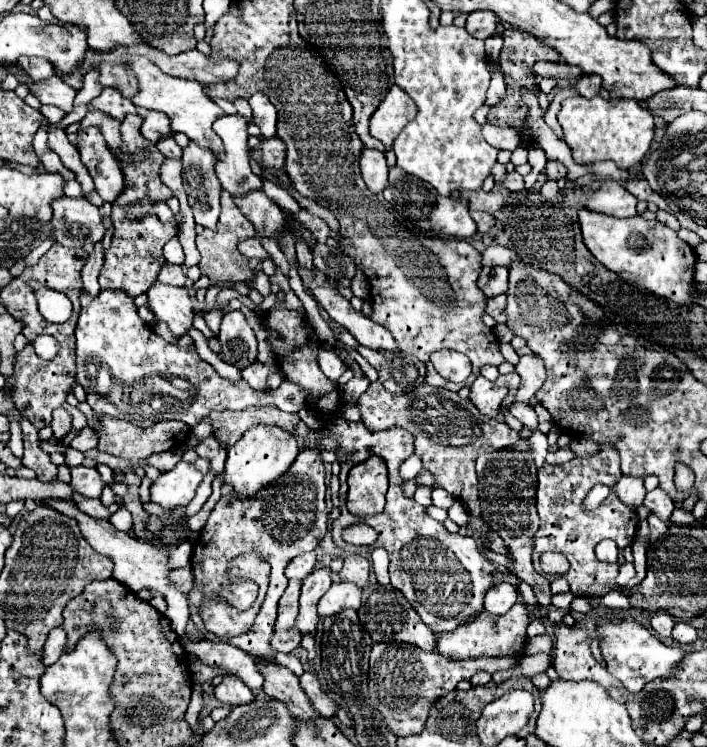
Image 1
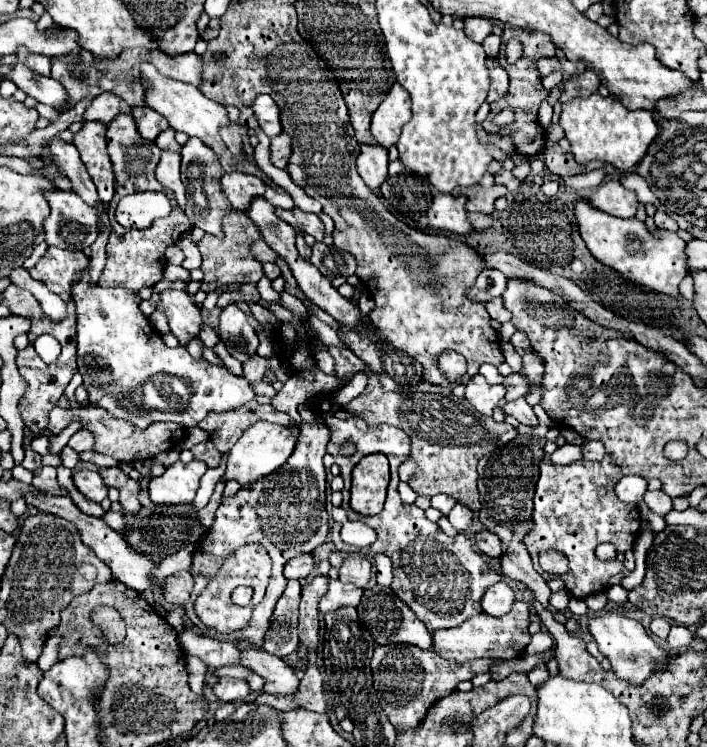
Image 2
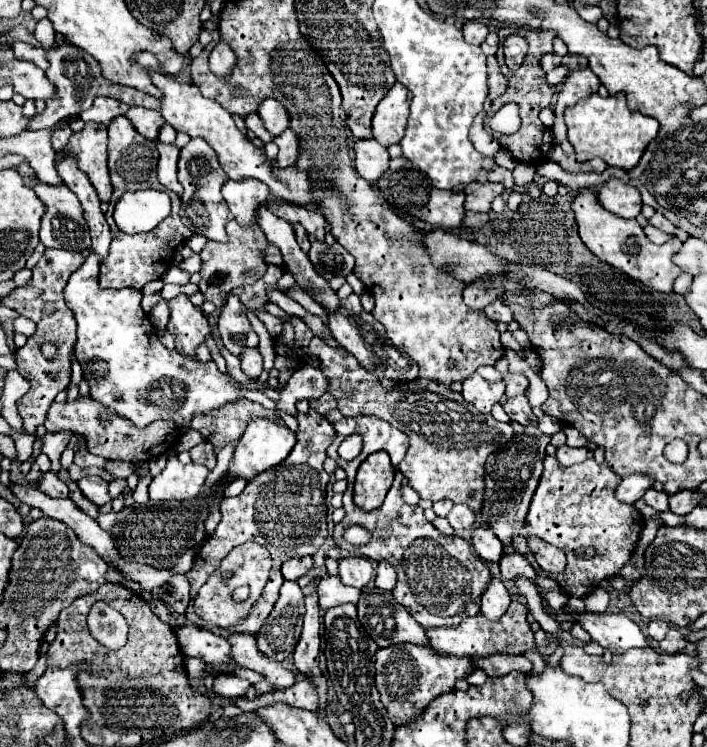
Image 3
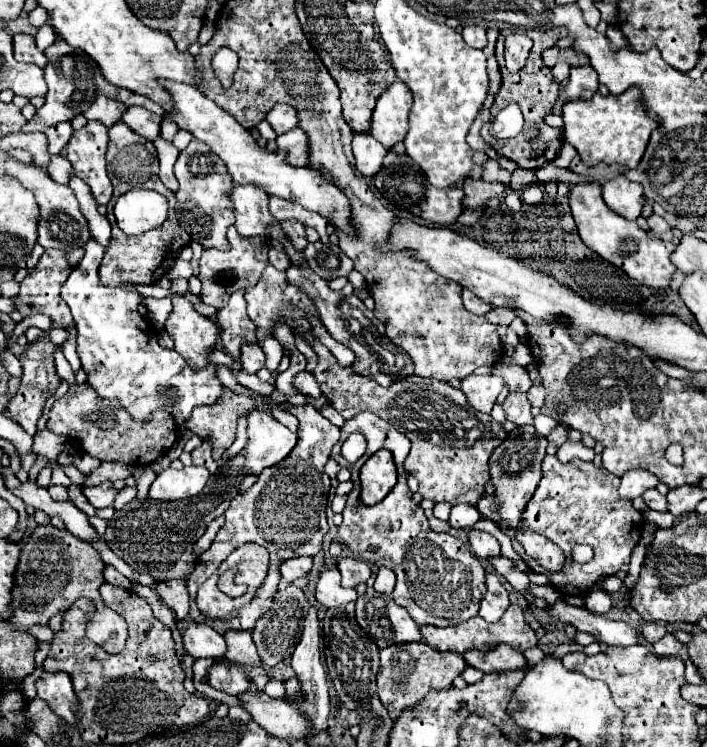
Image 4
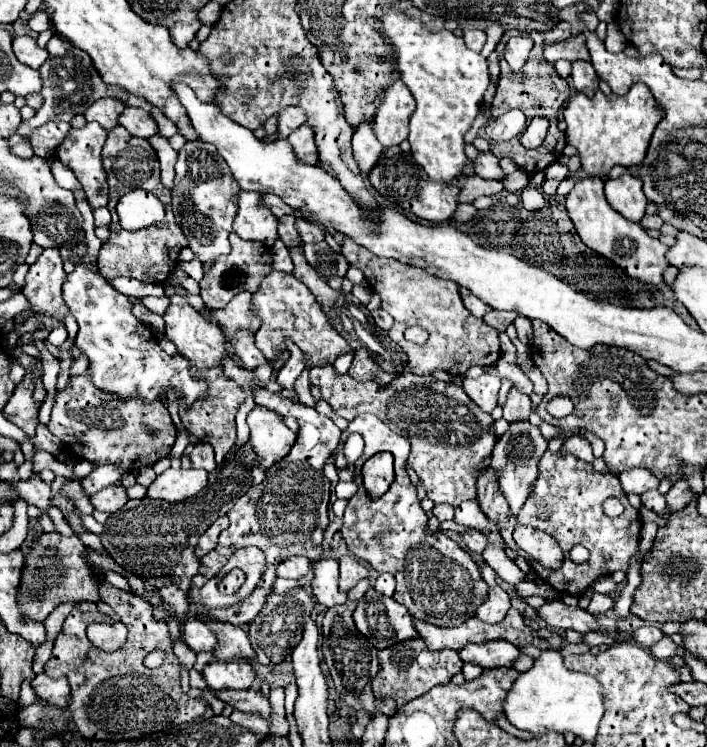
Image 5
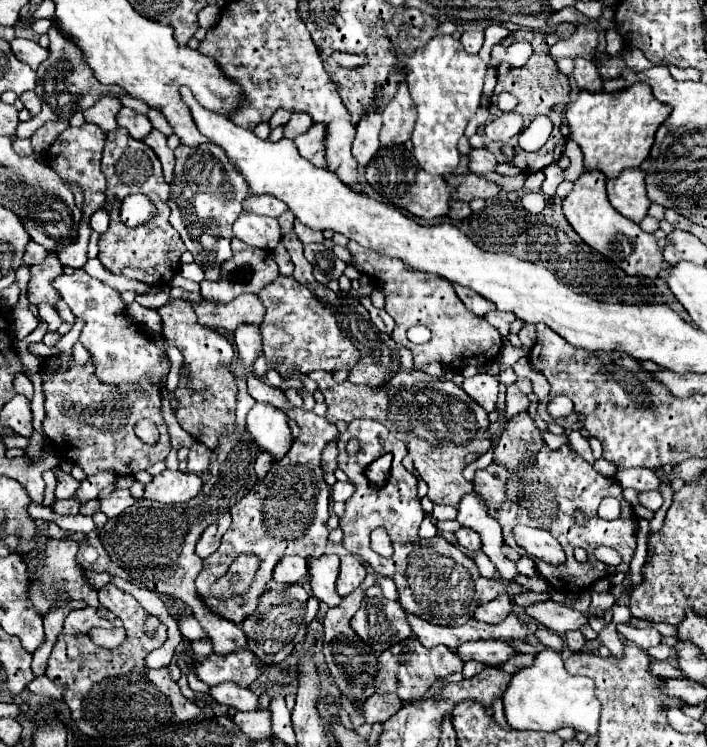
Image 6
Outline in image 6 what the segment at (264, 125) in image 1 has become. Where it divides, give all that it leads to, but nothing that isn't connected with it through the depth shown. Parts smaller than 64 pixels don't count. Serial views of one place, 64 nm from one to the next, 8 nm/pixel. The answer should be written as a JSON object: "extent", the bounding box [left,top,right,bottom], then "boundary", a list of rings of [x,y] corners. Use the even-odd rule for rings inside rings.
{"extent":[284,112,312,140],"boundary":[[[294,112],[290,122],[284,126],[284,136],[288,140],[294,140],[296,136],[304,134],[308,130],[308,126],[312,126],[312,118],[308,114],[304,114],[304,112]]]}

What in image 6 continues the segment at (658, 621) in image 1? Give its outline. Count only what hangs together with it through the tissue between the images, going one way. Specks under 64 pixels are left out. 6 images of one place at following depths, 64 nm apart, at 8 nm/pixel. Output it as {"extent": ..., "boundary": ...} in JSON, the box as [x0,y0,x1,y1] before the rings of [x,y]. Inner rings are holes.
{"extent":[618,624,660,648],"boundary":[[[618,624],[618,632],[632,644],[636,644],[638,648],[652,648],[652,646],[658,646],[660,644],[660,632],[654,630],[654,628],[644,628],[644,630],[638,630],[638,628],[632,628],[628,624]]]}

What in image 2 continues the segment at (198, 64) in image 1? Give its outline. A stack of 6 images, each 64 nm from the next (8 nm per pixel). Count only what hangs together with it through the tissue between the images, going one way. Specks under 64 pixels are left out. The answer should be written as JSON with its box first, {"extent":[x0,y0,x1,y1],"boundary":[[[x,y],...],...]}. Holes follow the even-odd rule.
{"extent":[144,50,202,84],"boundary":[[[144,50],[144,58],[150,60],[164,76],[176,78],[180,82],[190,82],[190,84],[200,84],[202,82],[200,56],[196,56],[194,52],[170,58],[170,56],[162,54],[162,52]]]}

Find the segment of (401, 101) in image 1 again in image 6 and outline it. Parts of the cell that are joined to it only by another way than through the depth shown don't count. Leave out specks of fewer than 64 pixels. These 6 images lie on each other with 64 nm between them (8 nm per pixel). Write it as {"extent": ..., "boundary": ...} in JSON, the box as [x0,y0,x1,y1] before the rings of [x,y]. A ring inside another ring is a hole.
{"extent":[380,82,416,144],"boundary":[[[404,82],[398,84],[398,92],[386,104],[382,118],[384,118],[384,126],[380,130],[382,144],[404,144],[406,140],[410,140],[412,128],[416,124],[416,106]]]}

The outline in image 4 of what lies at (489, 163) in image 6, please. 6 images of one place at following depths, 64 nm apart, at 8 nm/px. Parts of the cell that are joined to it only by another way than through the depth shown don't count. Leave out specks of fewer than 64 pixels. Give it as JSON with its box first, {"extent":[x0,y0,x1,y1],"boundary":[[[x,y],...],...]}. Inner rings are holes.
{"extent":[482,158,510,184],"boundary":[[[492,158],[488,160],[484,166],[482,166],[482,178],[484,180],[494,180],[494,182],[502,182],[502,184],[508,184],[510,182],[510,172],[500,168],[498,162]]]}

